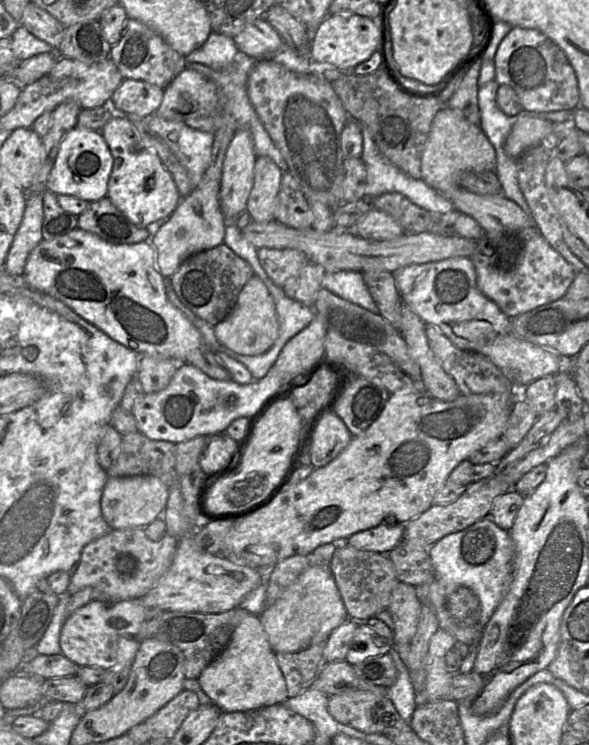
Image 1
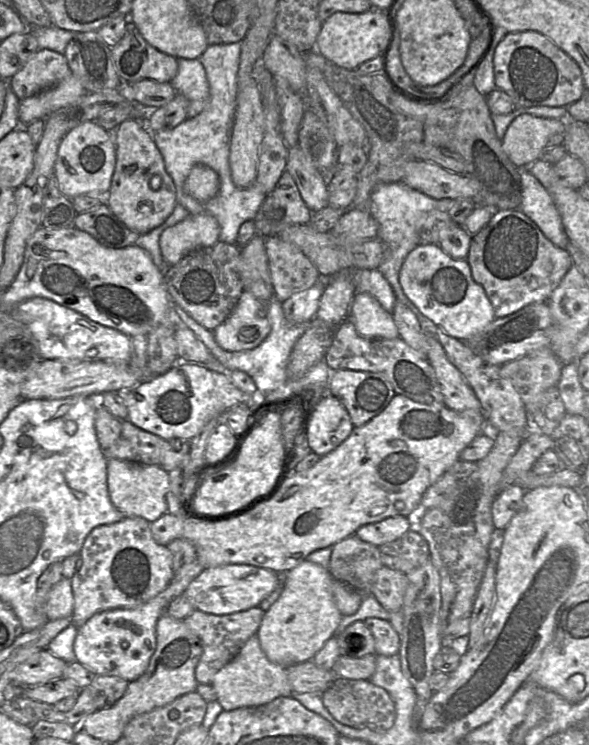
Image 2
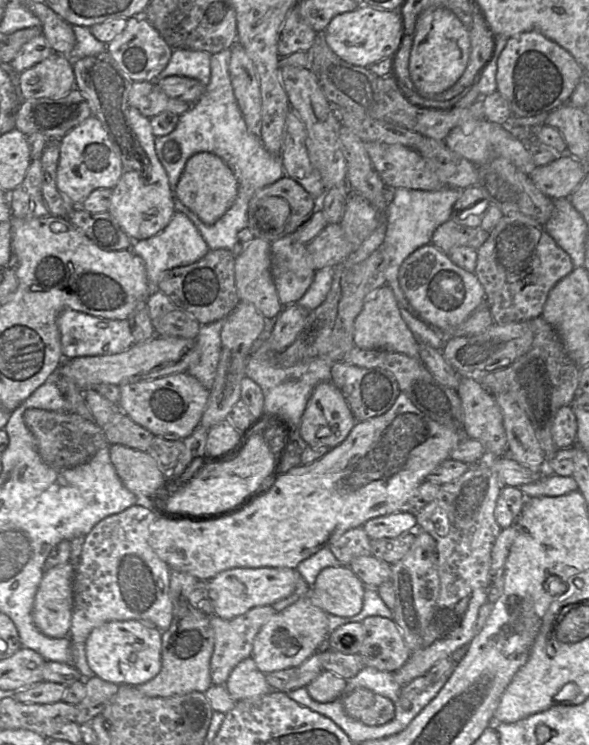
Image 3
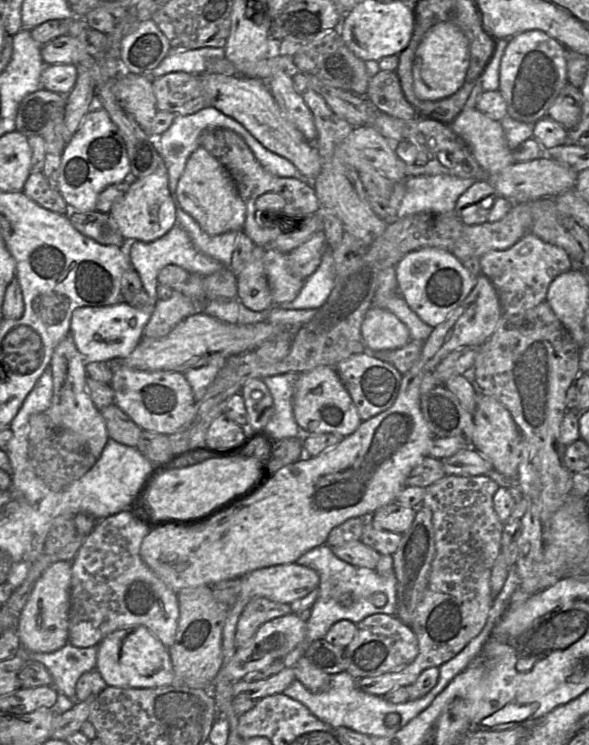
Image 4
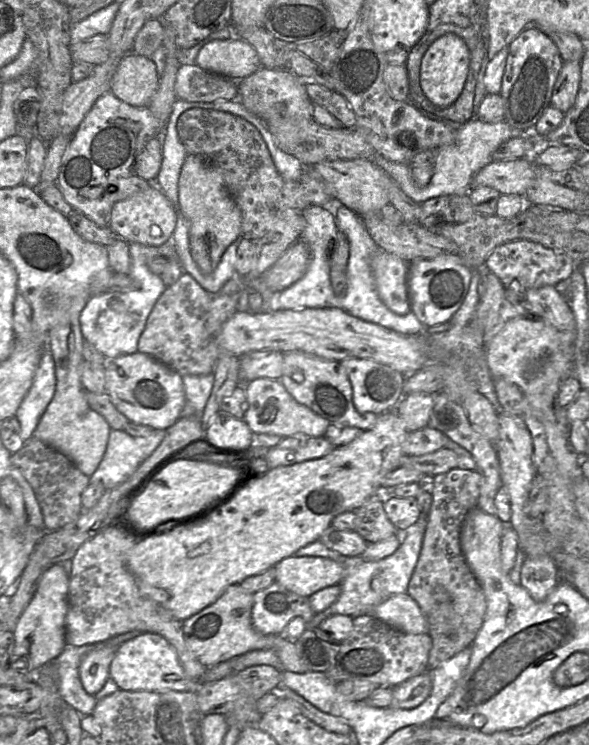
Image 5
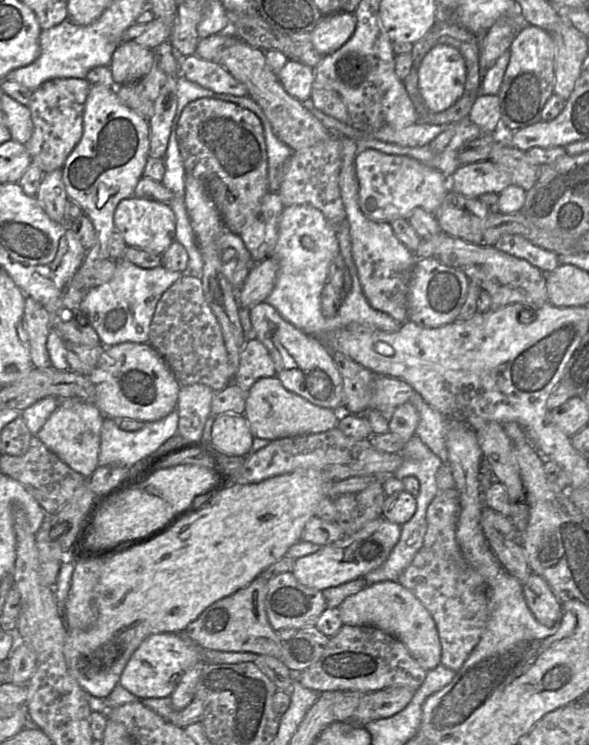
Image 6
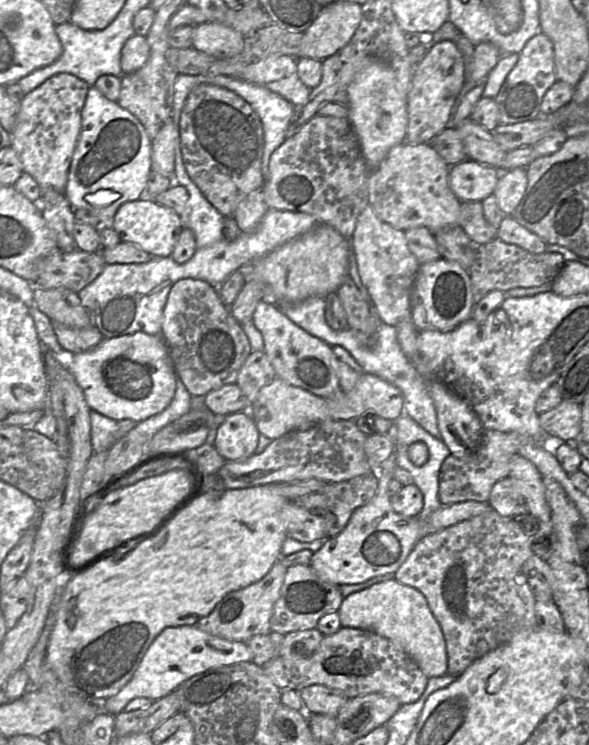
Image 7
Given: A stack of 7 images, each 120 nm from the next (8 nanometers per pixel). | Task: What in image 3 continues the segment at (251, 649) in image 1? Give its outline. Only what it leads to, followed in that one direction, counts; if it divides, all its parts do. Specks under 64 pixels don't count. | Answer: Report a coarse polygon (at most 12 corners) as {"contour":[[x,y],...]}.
{"contour":[[252,657],[232,670],[225,687],[236,702],[271,692]]}

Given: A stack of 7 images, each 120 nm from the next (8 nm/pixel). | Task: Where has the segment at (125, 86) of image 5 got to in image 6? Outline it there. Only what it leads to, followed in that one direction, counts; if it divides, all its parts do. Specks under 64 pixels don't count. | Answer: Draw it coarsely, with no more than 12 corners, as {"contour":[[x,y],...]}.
{"contour":[[130,41],[115,50],[109,69],[115,86],[141,79],[154,51]]}

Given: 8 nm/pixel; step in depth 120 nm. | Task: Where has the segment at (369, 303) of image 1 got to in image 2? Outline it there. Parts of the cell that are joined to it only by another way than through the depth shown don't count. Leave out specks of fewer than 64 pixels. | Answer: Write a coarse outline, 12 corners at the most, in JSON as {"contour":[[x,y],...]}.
{"contour":[[378,269],[356,270],[357,293],[392,313],[397,298]]}

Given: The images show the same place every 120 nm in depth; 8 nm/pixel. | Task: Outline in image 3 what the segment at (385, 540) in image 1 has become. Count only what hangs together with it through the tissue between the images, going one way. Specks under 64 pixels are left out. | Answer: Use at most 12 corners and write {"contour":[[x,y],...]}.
{"contour":[[407,510],[370,519],[370,539],[395,538],[418,528]]}

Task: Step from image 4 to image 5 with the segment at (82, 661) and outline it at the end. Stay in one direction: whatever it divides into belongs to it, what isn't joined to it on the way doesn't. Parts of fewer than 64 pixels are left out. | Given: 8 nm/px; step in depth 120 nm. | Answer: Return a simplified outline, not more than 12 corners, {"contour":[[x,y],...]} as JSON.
{"contour":[[106,642],[66,644],[49,663],[61,697],[81,716],[98,701],[84,690],[79,666]]}

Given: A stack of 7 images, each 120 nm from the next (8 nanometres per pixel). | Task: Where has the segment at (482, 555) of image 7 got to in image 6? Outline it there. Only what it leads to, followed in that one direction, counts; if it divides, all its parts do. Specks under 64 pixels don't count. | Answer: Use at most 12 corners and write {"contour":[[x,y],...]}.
{"contour":[[422,547],[398,583],[431,614],[441,664],[458,672],[489,616],[464,559]]}

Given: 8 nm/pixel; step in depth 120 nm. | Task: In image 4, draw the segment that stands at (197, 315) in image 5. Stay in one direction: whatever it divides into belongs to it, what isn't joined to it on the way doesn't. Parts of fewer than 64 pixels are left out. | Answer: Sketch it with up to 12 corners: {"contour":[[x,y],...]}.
{"contour":[[173,291],[157,300],[143,338],[167,336],[199,312],[196,301]]}

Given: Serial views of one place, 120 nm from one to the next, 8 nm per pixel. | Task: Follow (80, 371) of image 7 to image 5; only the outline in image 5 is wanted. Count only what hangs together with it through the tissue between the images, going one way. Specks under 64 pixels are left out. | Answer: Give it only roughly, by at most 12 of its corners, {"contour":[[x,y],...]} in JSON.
{"contour":[[140,352],[107,359],[105,393],[130,422],[167,430],[182,375]]}

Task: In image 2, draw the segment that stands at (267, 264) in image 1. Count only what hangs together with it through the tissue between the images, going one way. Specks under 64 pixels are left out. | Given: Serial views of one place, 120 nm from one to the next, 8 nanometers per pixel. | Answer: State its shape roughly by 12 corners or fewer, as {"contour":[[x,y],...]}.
{"contour":[[267,237],[274,294],[280,302],[320,280],[295,244]]}

